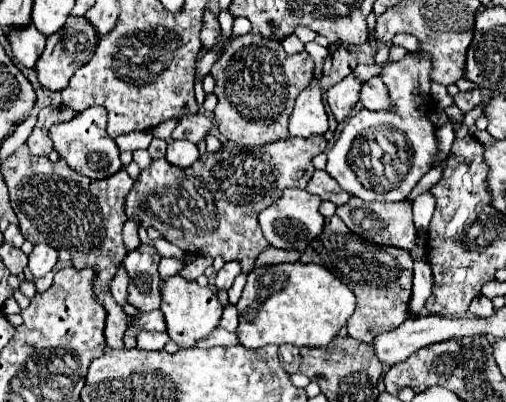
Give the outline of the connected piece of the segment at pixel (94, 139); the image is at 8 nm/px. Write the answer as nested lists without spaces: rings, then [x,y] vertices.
[[[88,107],[86,111],[78,113],[72,121],[52,125],[50,139],[54,141],[54,149],[60,153],[60,157],[66,159],[74,171],[80,171],[90,179],[110,177],[122,167],[120,149],[114,143],[114,139],[110,139],[110,135],[106,133],[106,109],[102,107]]]

